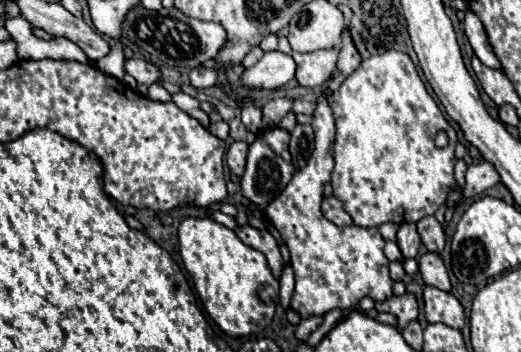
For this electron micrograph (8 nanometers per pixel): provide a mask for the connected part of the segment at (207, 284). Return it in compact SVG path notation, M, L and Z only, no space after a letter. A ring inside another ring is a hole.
M184 217L178 227L178 241L204 309L226 335L258 333L272 321L278 303L278 279L272 275L264 253L242 243L232 229L202 217Z

